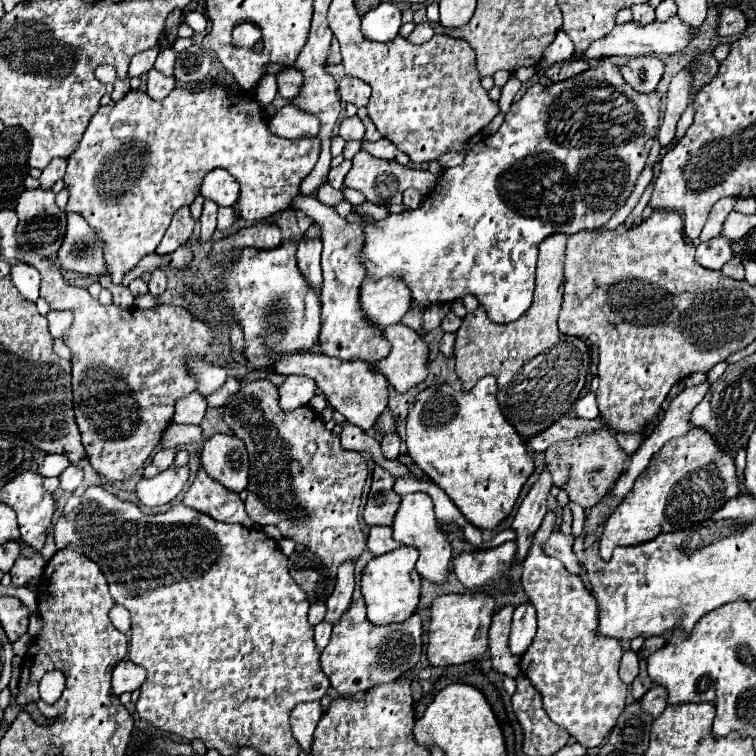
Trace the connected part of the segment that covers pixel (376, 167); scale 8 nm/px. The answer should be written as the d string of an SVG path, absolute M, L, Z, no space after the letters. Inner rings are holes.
M355 154L353 168L345 178L345 186L359 190L367 198L367 202L373 202L379 206L401 204L401 194L407 188L423 186L423 184L437 184L437 176L433 176L429 170L417 170L411 166L403 166L397 160L381 160L371 154Z

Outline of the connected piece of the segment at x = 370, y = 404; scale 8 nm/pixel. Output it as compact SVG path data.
M295 352L281 354L273 358L271 364L277 374L305 374L317 382L317 388L325 394L329 404L341 412L349 424L355 424L363 430L371 430L381 412L387 408L387 380L381 374L373 374L371 364L367 362L345 362L339 358L327 358L313 352Z

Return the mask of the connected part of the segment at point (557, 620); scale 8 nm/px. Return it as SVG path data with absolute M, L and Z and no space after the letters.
M549 510L531 538L527 558L521 562L521 584L529 602L537 610L537 634L521 656L521 672L541 694L547 716L565 728L579 744L597 748L605 742L625 708L627 684L617 676L623 646L617 638L605 638L597 632L597 602L579 576L569 574L565 566L543 552L543 544L555 530L557 514Z

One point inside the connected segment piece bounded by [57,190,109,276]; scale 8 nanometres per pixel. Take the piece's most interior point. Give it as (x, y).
(81, 251)

